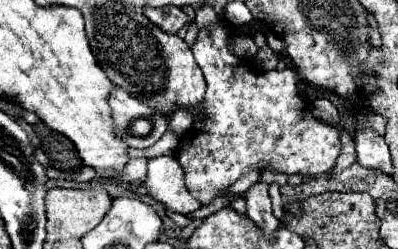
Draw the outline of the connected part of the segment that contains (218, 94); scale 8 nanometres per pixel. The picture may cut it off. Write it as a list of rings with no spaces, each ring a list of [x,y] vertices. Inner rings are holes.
[[[223,19],[199,31],[195,41],[193,55],[197,65],[201,67],[207,91],[203,103],[193,113],[193,127],[191,127],[179,141],[175,159],[185,171],[185,185],[201,205],[209,205],[217,195],[225,193],[241,175],[249,171],[275,171],[285,175],[303,175],[315,177],[329,173],[341,153],[341,131],[329,123],[319,121],[307,103],[297,93],[297,73],[293,69],[283,71],[263,71],[257,73],[249,69],[249,65],[229,51],[231,33],[225,29]]]

